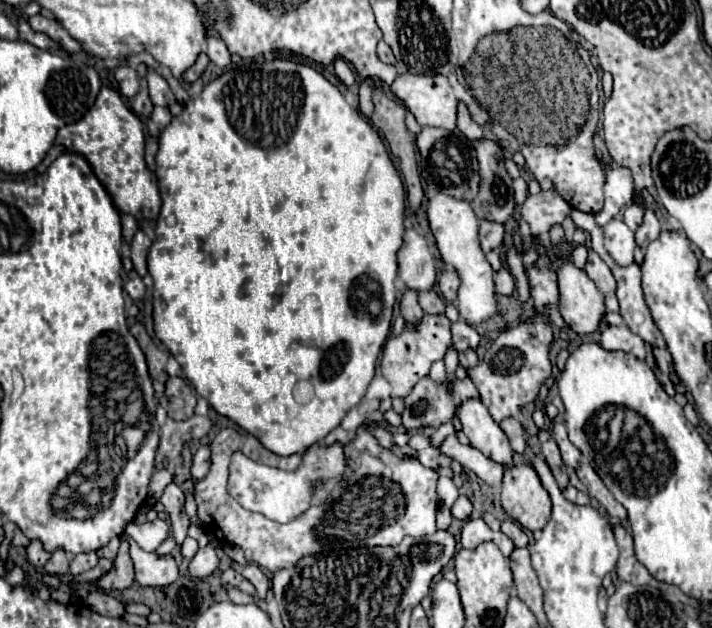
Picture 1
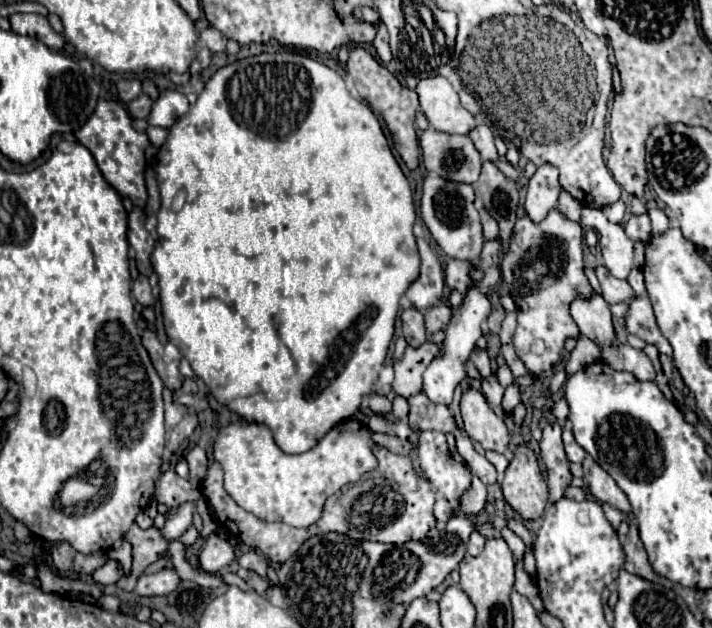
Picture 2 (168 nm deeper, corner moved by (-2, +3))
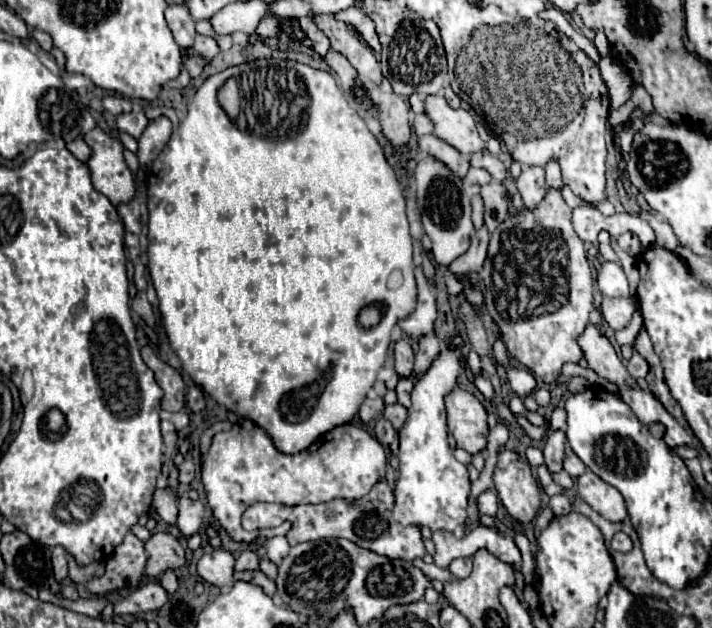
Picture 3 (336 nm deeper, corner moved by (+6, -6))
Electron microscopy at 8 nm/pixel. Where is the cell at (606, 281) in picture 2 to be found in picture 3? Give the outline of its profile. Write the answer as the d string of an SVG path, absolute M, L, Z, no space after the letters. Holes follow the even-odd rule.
M604 297L602 315L612 329L622 329L628 325L634 311L634 303L626 297Z

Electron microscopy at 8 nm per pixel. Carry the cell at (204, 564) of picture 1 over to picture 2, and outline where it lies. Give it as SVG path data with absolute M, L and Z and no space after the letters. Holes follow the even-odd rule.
M216 532L210 534L204 542L202 554L200 554L200 568L208 574L216 574L222 568L230 566L234 560L234 548L228 540L220 538Z

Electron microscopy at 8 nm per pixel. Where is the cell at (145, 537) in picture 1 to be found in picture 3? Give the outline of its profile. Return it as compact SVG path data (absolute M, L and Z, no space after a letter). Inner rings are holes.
M182 495L178 501L178 521L176 521L180 535L184 535L186 539L194 535L202 525L202 515L204 515L204 505L200 501L192 501L186 495Z

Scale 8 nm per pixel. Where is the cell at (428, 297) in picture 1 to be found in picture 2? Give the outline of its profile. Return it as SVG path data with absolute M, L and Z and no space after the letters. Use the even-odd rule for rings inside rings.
M438 304L430 310L426 310L426 332L434 334L438 330L444 330L452 318L452 310L446 304Z

